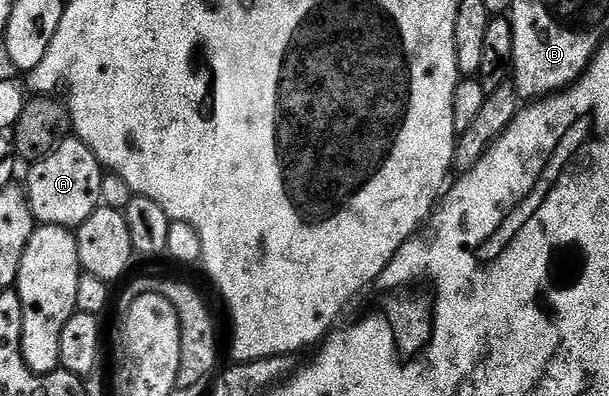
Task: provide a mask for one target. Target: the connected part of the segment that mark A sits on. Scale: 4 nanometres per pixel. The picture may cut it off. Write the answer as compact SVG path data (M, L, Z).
M76 136L64 138L43 158L38 158L32 163L29 175L25 178L25 194L29 197L27 210L38 219L38 223L46 226L64 226L76 228L97 211L102 205L101 198L101 174L103 167L101 162L91 152L86 142Z

